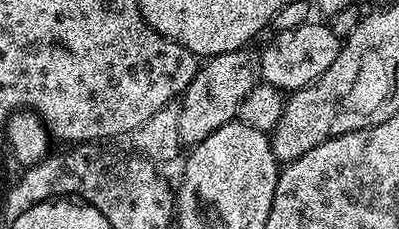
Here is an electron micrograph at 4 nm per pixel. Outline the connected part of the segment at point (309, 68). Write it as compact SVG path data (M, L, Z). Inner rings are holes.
M326 22L287 27L264 49L263 56L258 56L257 71L262 82L271 83L284 93L299 91L317 81L317 77L337 61L340 46L341 39L332 33Z

